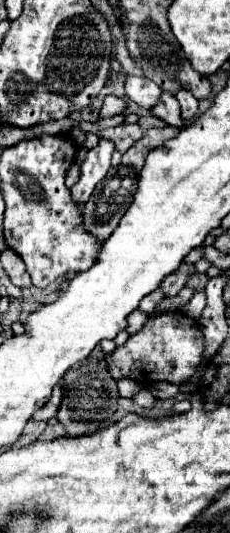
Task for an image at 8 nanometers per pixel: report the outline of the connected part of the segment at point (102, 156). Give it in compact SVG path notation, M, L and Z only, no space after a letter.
M101 139L99 145L85 155L85 161L81 167L81 177L71 187L71 195L77 205L85 205L89 201L95 185L107 175L107 171L111 167L113 151L115 151L115 145L107 139Z

